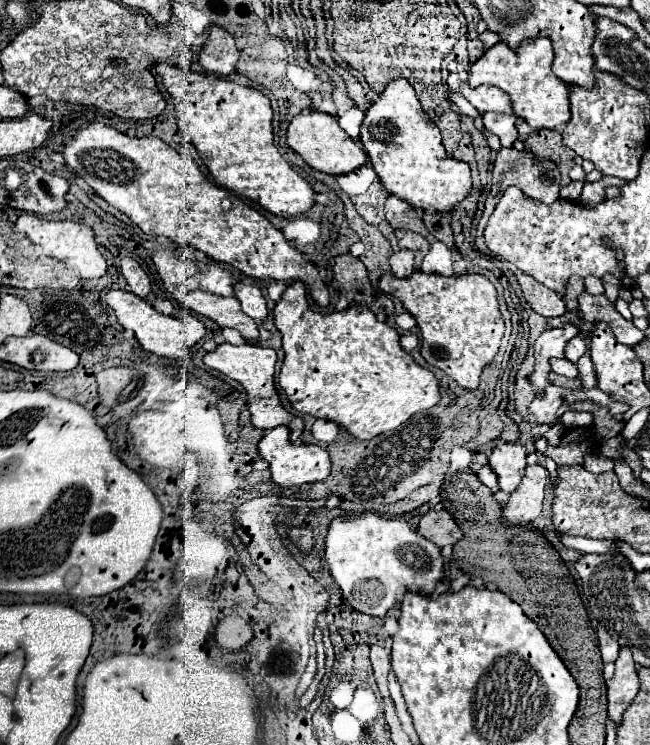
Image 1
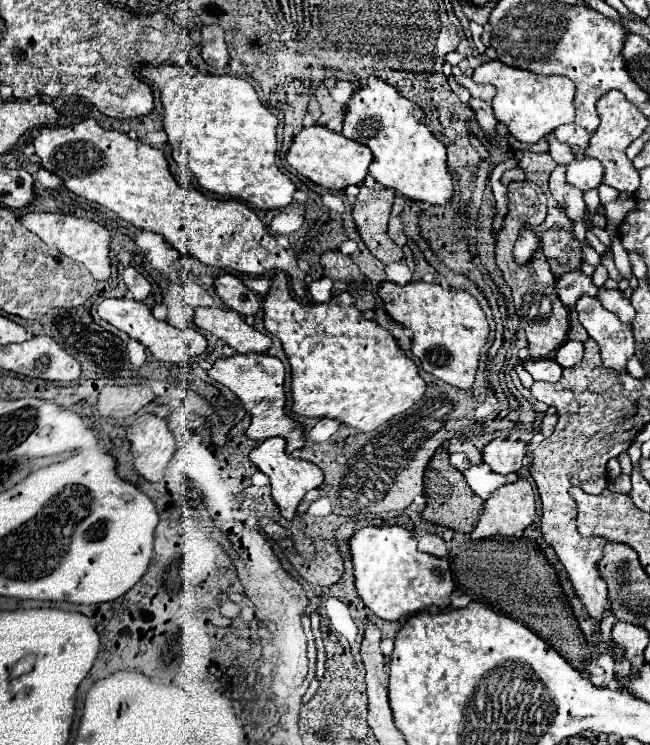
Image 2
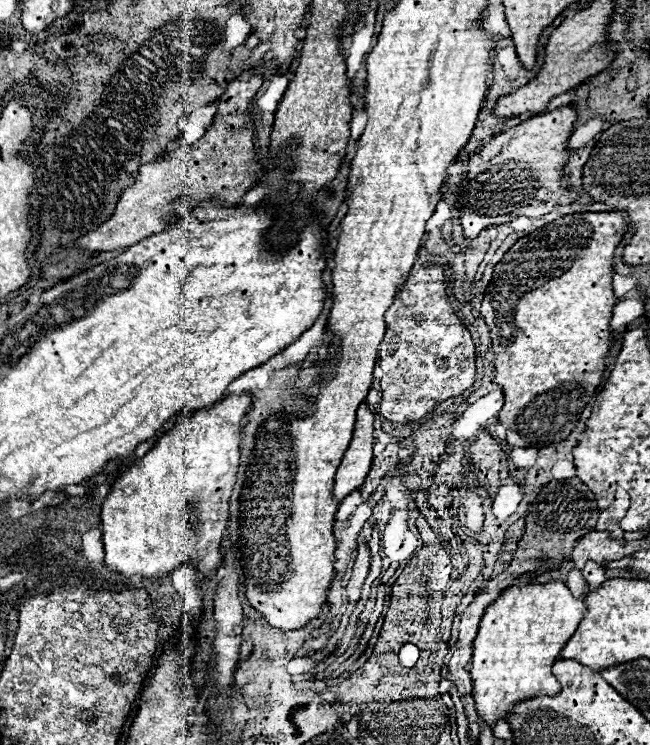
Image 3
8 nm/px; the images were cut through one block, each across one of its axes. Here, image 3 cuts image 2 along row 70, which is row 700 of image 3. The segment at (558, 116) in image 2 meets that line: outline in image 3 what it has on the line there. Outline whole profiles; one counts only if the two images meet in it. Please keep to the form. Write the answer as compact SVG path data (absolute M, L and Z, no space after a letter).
M522 576L516 582L520 586L508 588L486 608L474 640L470 670L474 704L478 716L490 728L494 728L498 720L508 720L522 700L542 694L554 696L562 690L552 674L552 666L584 614L582 598L574 598L562 582L532 586L532 576Z

